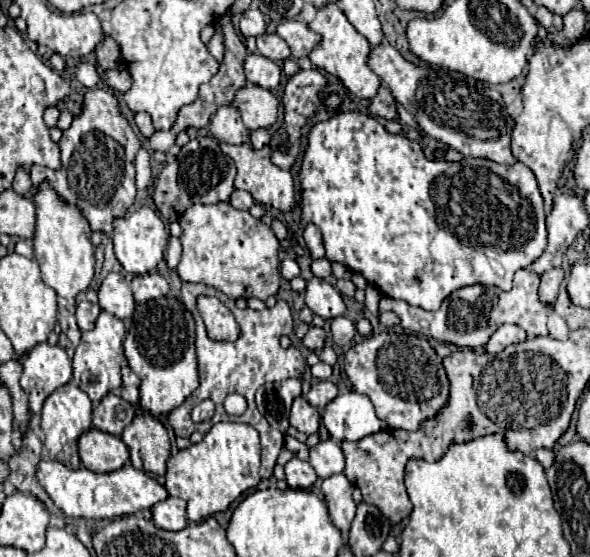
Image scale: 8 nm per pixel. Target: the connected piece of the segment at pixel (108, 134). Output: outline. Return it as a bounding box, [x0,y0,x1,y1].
[30,88,142,234]

